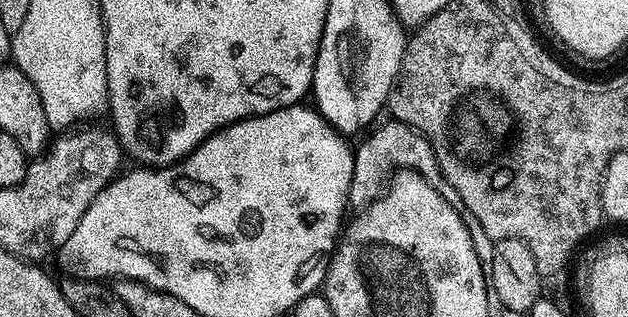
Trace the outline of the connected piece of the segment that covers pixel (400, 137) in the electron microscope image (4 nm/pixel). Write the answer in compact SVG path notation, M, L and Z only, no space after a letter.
M394 119L387 121L369 137L364 136L361 139L364 139L361 145L359 147L357 145L354 150L355 162L353 163L353 183L349 194L350 204L355 207L370 204L379 195L381 186L388 180L389 174L396 167L414 169L459 212L469 235L473 239L473 247L477 251L480 261L490 263L493 259L493 247L496 242L489 235L485 235L485 227L481 227L477 215L473 215L473 211L469 211L469 207L465 207L465 199L461 199L461 195L457 195L457 187L453 187L453 183L449 183L449 179L445 179L445 175L437 163L435 149L429 143L427 137L400 121Z

